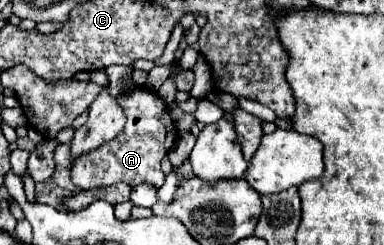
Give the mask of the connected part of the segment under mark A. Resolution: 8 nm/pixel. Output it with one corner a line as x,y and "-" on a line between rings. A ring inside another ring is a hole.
134,88
132,92
126,92
116,98
120,108
126,114
126,126
118,138
106,142
98,150
92,150
78,158
78,162
72,164
72,184
80,190
96,190
102,186
114,186
114,184
128,184
136,186
140,182
150,182
156,188
164,184
164,174
160,170
160,160
168,154
168,150
176,142
176,126
170,118
168,106
164,100
150,92
148,88

